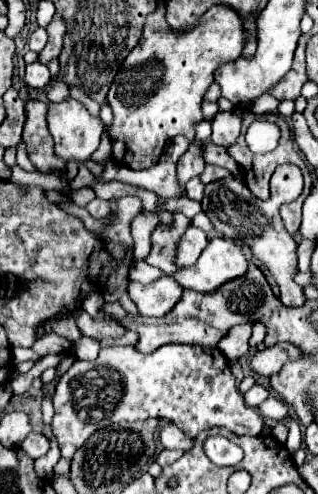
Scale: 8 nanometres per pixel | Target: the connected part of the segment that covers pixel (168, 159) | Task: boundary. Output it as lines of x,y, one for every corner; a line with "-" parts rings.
173,138
163,152
163,158
159,160
159,164
151,170
127,170
127,166
119,166
113,158
107,160
105,170
97,176
99,180
119,180
119,182
127,182
133,186
141,186
145,190
155,192
161,198
181,198
181,186
177,180
177,160
179,156
187,150
189,142
187,138

